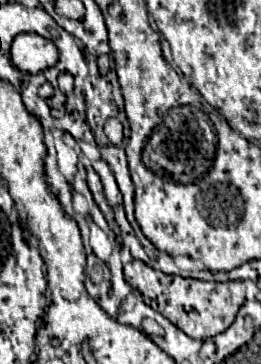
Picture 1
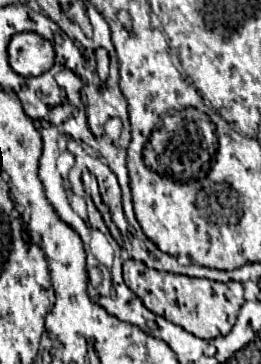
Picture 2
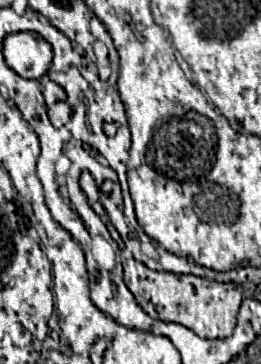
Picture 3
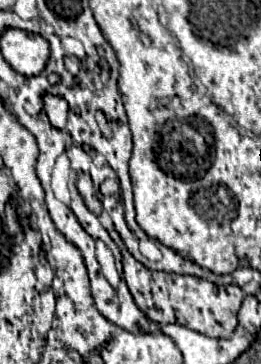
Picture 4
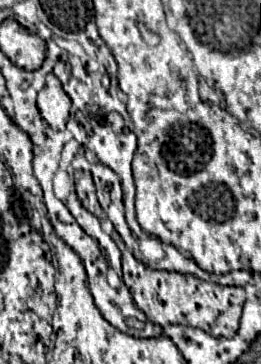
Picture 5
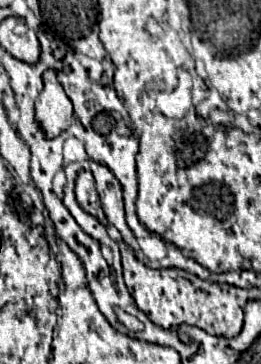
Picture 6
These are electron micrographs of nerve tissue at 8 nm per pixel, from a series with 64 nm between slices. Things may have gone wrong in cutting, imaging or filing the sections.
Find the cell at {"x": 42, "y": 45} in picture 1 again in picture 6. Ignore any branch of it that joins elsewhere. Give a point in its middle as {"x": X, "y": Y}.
{"x": 20, "y": 40}

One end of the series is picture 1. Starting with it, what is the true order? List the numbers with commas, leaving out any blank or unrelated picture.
1, 2, 3, 4, 5, 6

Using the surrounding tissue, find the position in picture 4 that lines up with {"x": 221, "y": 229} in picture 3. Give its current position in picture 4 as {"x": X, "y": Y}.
{"x": 221, "y": 229}

